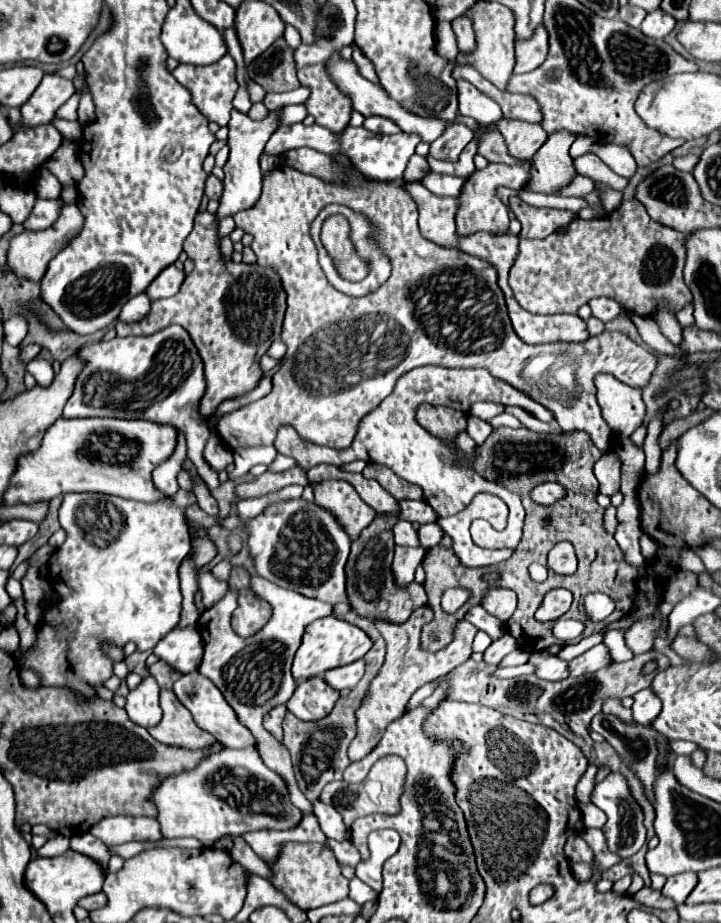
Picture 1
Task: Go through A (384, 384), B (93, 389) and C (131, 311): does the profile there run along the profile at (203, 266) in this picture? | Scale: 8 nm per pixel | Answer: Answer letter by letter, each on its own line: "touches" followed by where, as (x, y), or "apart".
A: touches (282, 291)
B: touches (195, 348)
C: touches (137, 319)

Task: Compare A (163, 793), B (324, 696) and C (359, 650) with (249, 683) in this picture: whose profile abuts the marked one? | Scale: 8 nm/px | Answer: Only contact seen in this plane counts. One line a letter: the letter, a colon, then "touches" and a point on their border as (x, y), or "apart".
A: touches (281, 778)
B: touches (293, 693)
C: touches (300, 644)

